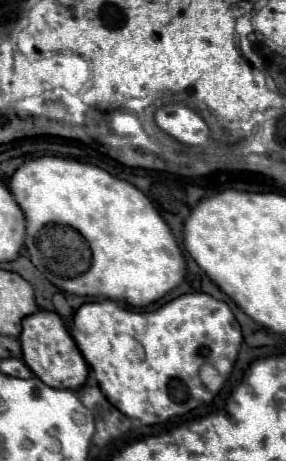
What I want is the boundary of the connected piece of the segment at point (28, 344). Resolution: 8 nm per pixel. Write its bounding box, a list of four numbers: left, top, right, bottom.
[22,310,88,390]

